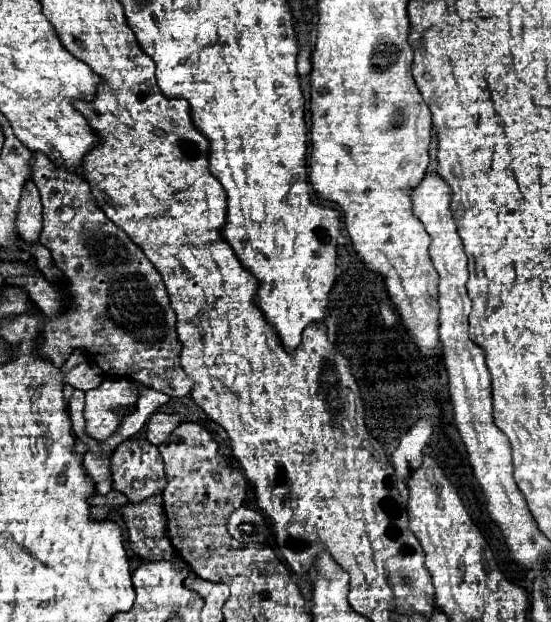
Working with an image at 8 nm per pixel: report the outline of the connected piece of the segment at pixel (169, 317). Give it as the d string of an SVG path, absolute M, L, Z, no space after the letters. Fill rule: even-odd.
M39 152L33 154L31 168L43 202L41 244L49 248L73 296L71 308L59 320L45 320L39 354L61 368L73 348L83 348L105 376L137 380L171 398L187 396L193 380L179 366L181 342L175 330L175 312L157 268L105 216L81 176L57 168ZM63 214L71 218L63 220Z

